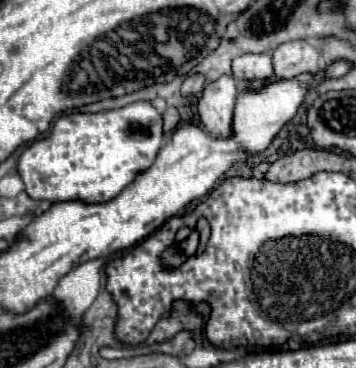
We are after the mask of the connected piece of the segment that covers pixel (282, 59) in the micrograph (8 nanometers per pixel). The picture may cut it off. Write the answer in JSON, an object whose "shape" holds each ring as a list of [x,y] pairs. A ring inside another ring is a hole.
{"shape":[[[306,40],[284,42],[272,54],[276,78],[294,78],[302,72],[318,72],[320,70],[318,60],[320,50],[308,44]]]}

